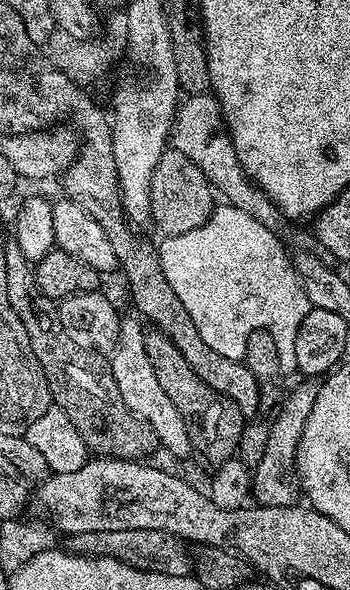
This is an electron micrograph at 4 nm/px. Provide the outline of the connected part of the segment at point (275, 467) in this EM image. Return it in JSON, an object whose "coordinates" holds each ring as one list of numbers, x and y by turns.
{"coordinates":[[315,379,302,381,304,382,285,395,275,413,275,420,269,423,265,451,253,471,252,496,259,505,288,507,295,505,301,497,300,476,296,471,297,448,319,390,319,383]]}

